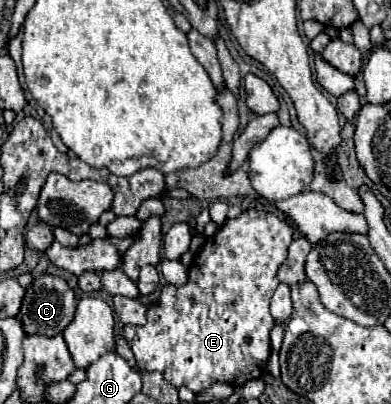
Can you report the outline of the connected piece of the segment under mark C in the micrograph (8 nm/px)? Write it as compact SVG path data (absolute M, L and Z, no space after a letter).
M41 275L41 277L37 277L37 279L27 287L27 293L25 293L25 297L23 297L21 311L19 311L19 317L21 317L21 321L23 321L25 333L27 333L27 335L39 333L39 335L45 335L45 337L53 337L53 335L63 333L63 329L65 329L65 327L71 323L71 319L73 319L75 305L77 305L75 293L73 293L73 289L67 285L65 279L55 277L55 275Z

